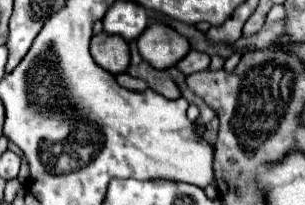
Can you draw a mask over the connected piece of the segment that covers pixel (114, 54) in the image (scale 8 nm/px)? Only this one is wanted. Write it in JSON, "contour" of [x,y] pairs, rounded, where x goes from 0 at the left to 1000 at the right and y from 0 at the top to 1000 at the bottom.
{"contour":[[[348,161],[308,171],[295,259],[302,259],[308,298],[367,366],[407,356],[426,317],[420,210],[387,171],[348,171]]]}

